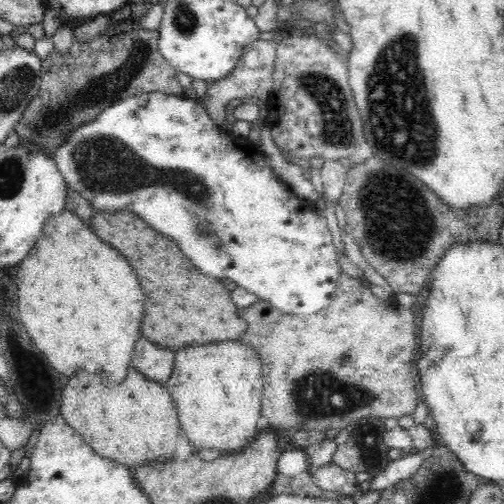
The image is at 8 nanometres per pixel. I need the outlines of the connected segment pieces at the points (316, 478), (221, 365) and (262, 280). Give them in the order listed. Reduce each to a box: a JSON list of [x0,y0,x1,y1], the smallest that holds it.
[[312,462,361,496],[132,338,263,454],[53,91,342,314]]

